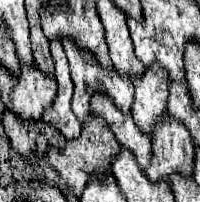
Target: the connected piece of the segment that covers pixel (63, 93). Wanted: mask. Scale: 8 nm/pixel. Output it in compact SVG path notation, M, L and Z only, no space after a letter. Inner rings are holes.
M58 38L50 40L50 52L54 58L54 74L58 80L58 92L54 102L50 104L50 108L46 108L46 112L42 114L42 120L46 124L56 126L66 138L74 138L80 132L80 122L74 116L72 108L70 108L70 100L72 100L72 78L70 78L70 70L68 70L68 60L62 48L62 42Z

